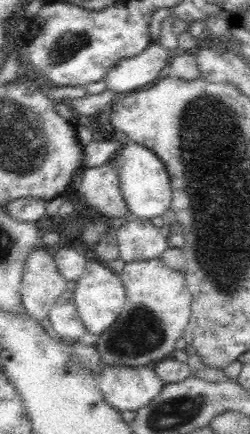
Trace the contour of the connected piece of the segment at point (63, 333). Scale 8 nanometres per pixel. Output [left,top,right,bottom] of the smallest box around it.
[47,287,86,341]

